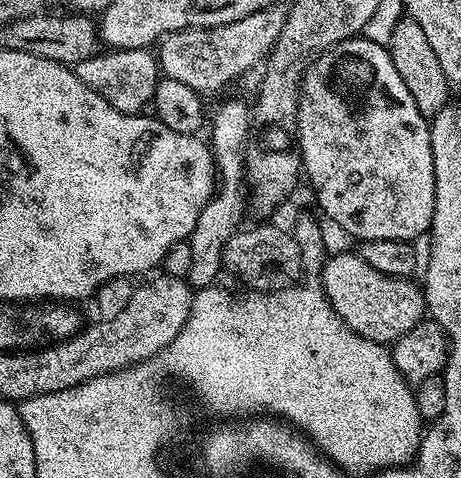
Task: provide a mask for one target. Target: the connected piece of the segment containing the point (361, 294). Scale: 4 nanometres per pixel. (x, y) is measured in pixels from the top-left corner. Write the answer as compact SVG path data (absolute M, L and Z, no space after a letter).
M354 250L333 256L334 253L320 269L320 283L332 310L336 310L336 314L356 334L390 346L427 315L426 293L413 279L380 274L380 270L372 270L372 266L368 266L368 262L364 262L364 258Z

